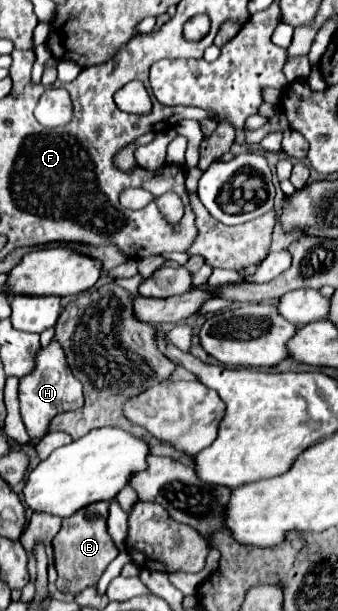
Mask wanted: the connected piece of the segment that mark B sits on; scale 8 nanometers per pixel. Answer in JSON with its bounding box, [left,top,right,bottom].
[52,502,118,594]

